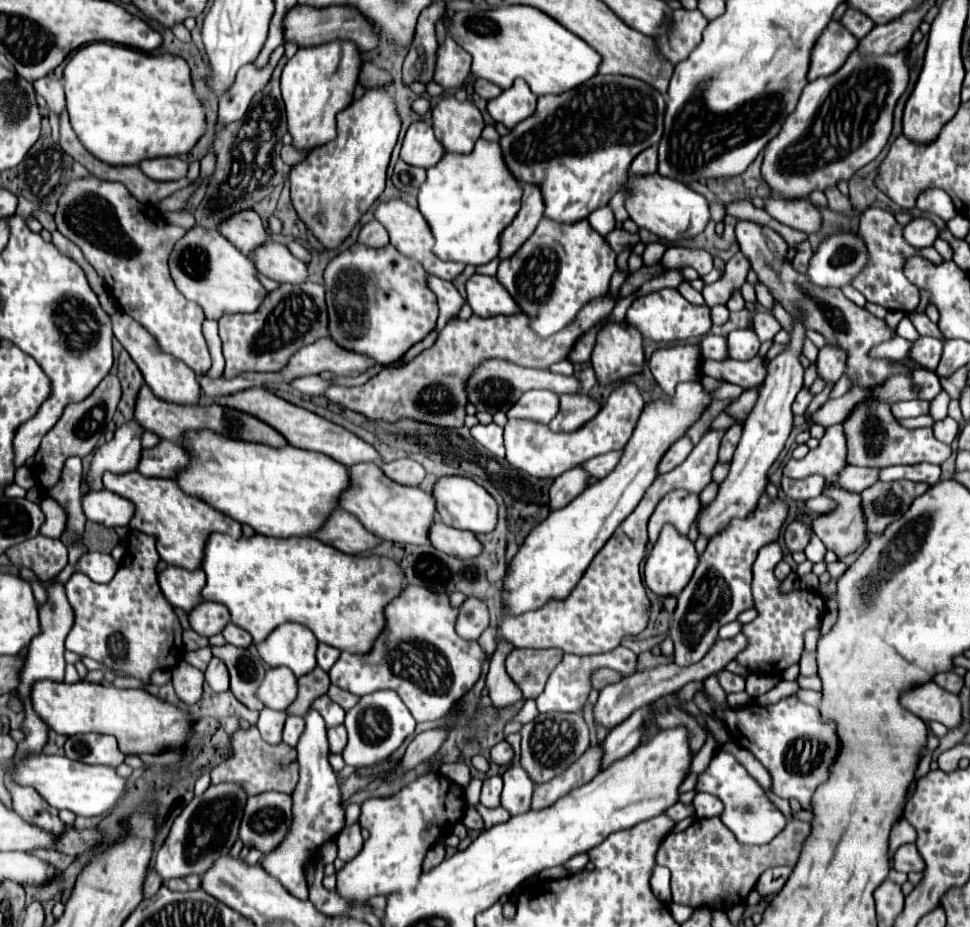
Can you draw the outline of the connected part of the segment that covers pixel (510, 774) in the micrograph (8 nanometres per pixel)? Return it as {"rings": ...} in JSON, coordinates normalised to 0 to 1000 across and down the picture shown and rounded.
{"rings":[[[528,826],[520,833],[520,852],[518,852],[518,869],[528,878],[534,880],[546,874],[551,844],[542,835],[540,828]]]}

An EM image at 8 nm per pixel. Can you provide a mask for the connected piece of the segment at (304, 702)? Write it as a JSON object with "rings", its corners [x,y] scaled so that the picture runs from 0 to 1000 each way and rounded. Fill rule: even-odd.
{"rings":[[[324,721],[320,727],[313,727],[307,731],[307,753],[301,757],[301,762],[295,764],[297,772],[311,772],[320,764],[320,759],[334,751],[340,742],[340,731],[332,721]]]}

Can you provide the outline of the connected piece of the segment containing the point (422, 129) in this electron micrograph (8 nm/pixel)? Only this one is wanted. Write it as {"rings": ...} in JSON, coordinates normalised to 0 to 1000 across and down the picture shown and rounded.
{"rings":[[[437,129],[427,132],[416,147],[412,173],[421,175],[423,179],[443,181],[443,179],[452,177],[456,173],[456,168],[458,168],[458,162],[445,142],[445,136]]]}

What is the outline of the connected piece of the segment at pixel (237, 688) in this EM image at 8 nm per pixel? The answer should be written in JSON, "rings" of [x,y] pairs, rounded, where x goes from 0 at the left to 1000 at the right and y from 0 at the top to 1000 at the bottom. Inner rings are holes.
{"rings":[[[231,695],[227,699],[219,699],[219,706],[235,718],[237,725],[237,744],[239,749],[258,766],[270,766],[270,757],[264,753],[264,744],[270,738],[274,721],[268,710],[260,708],[256,699],[243,699],[239,695]]]}

